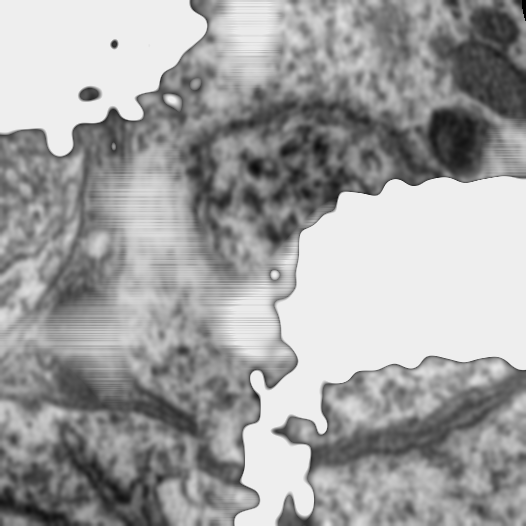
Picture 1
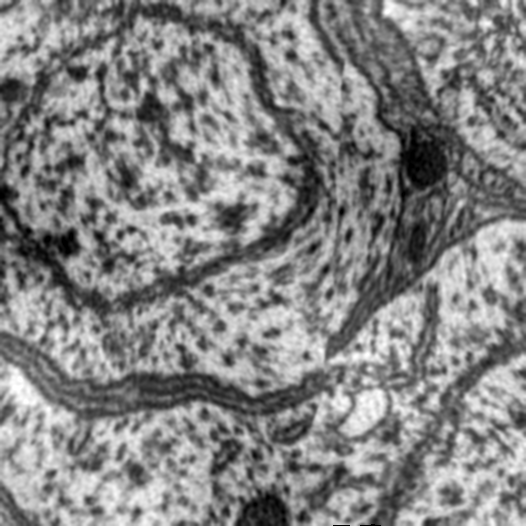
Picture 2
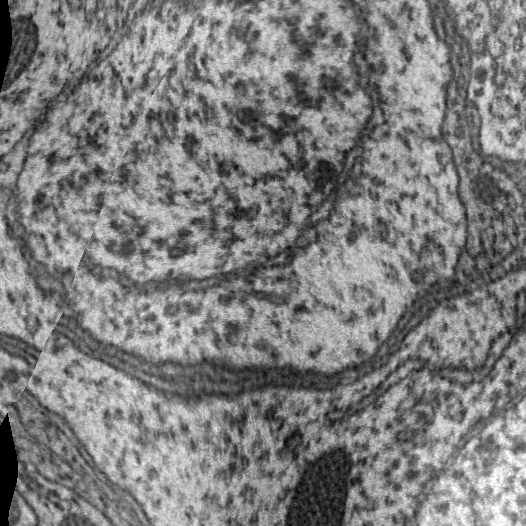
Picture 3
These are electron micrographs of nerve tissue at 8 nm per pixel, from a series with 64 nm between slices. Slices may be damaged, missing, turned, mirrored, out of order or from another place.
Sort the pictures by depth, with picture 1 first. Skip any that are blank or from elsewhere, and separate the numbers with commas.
1, 2, 3

